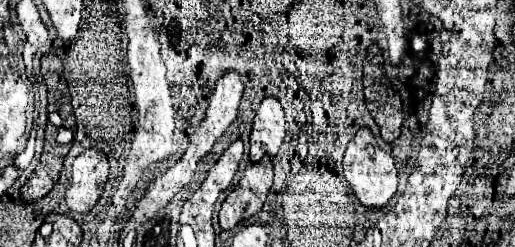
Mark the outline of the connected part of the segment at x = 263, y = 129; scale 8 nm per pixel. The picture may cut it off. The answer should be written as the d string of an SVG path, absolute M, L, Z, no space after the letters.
M268 96L262 100L254 118L250 134L250 160L260 162L264 154L274 156L284 140L284 134L286 134L284 110L278 98Z

